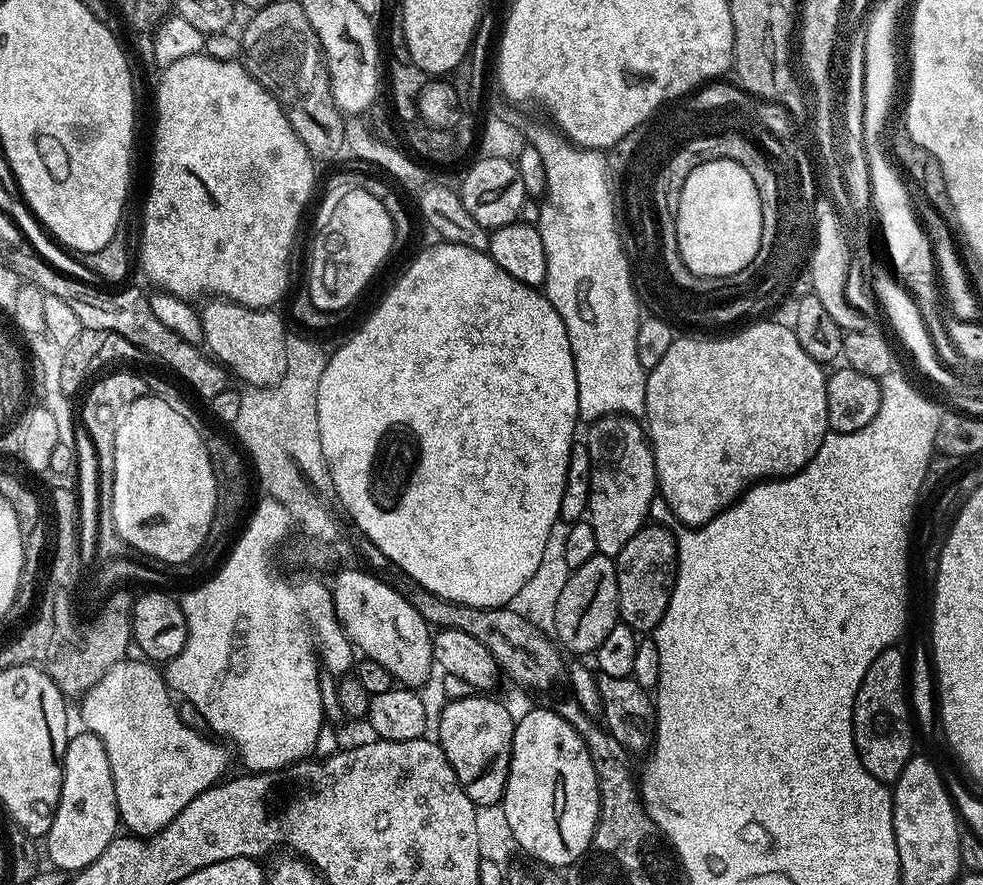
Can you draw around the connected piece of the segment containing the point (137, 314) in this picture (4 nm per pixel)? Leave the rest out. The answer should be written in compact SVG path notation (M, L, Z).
M15 258L15 267L23 267L23 272L28 272L33 279L40 280L45 288L52 288L55 297L62 299L71 310L74 310L84 330L98 332L97 334L117 332L140 349L141 353L149 352L154 359L161 360L170 371L177 372L198 395L205 396L205 401L210 402L218 393L225 391L225 369L211 355L203 351L200 353L195 345L178 338L178 334L174 334L170 326L162 326L145 293L140 293L136 288L128 288L129 286L121 287L119 290L105 290L95 283L83 284L72 276L63 276L62 273L55 272L45 260L44 258L37 260Z

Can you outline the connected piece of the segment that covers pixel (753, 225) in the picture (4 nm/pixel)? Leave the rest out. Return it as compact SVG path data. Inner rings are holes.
M711 160L705 164L696 165L696 168L689 172L686 182L680 187L679 193L675 197L674 213L677 250L682 262L689 271L697 277L708 278L708 276L728 276L728 278L735 278L744 268L750 266L751 260L759 253L761 241L765 239L764 231L762 230L762 202L758 198L758 186L754 186L754 178L750 178L750 174L746 169L733 160Z

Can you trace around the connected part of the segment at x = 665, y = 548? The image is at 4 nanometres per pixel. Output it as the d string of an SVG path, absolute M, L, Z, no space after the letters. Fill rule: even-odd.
M652 522L638 530L626 546L614 558L616 577L618 578L618 602L620 620L629 624L636 633L648 634L656 629L658 622L666 614L666 606L672 597L672 588L676 585L676 536Z

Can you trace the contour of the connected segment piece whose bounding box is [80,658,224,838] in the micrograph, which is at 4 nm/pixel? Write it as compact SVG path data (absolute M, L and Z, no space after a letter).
M125 658L119 660L114 666L110 666L104 672L104 676L101 677L92 688L83 693L82 699L84 699L84 701L80 704L80 720L84 723L83 727L87 729L87 731L99 737L101 742L104 743L104 749L108 754L108 761L110 762L112 777L114 778L116 808L120 812L123 827L128 827L125 829L133 836L147 838L156 835L161 828L165 828L199 792L205 792L206 789L212 787L213 784L221 779L220 771L224 768L224 752L216 744L207 744L206 741L208 740L205 739L203 735L194 733L193 730L188 729L183 722L180 721L177 713L174 711L174 700L168 697L167 686L164 685L159 672L154 669L157 667L154 667L148 662L143 662L144 664L142 664L140 661L132 659L133 658Z

